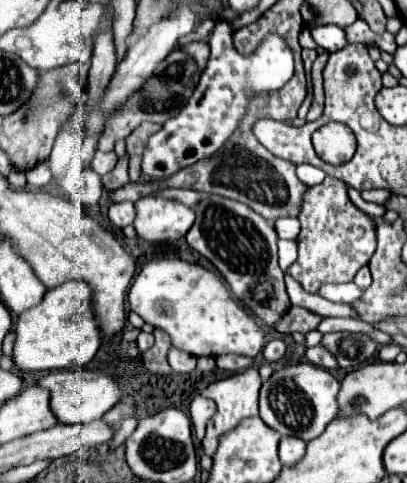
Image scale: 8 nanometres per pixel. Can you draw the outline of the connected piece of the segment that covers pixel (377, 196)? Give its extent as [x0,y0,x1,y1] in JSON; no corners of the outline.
[361,189,389,205]

